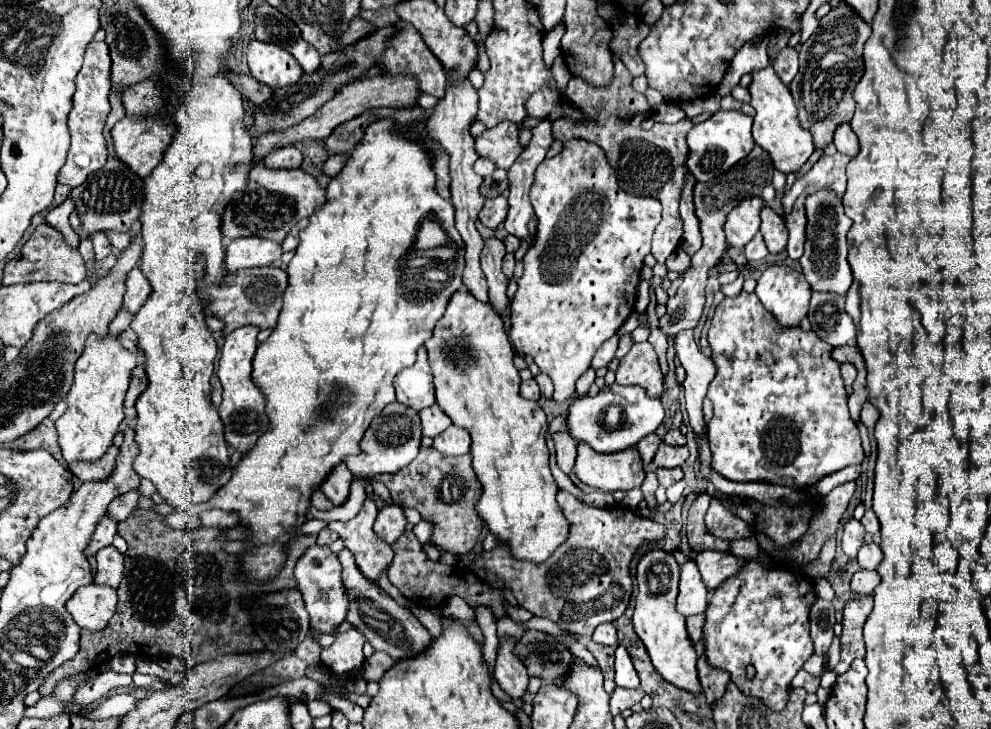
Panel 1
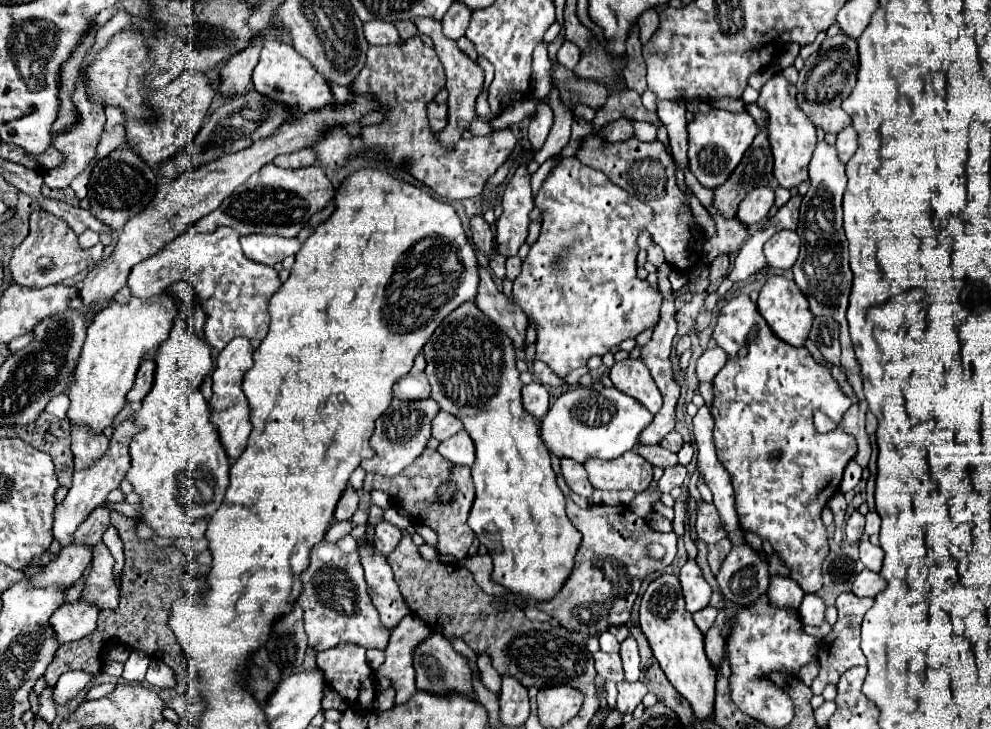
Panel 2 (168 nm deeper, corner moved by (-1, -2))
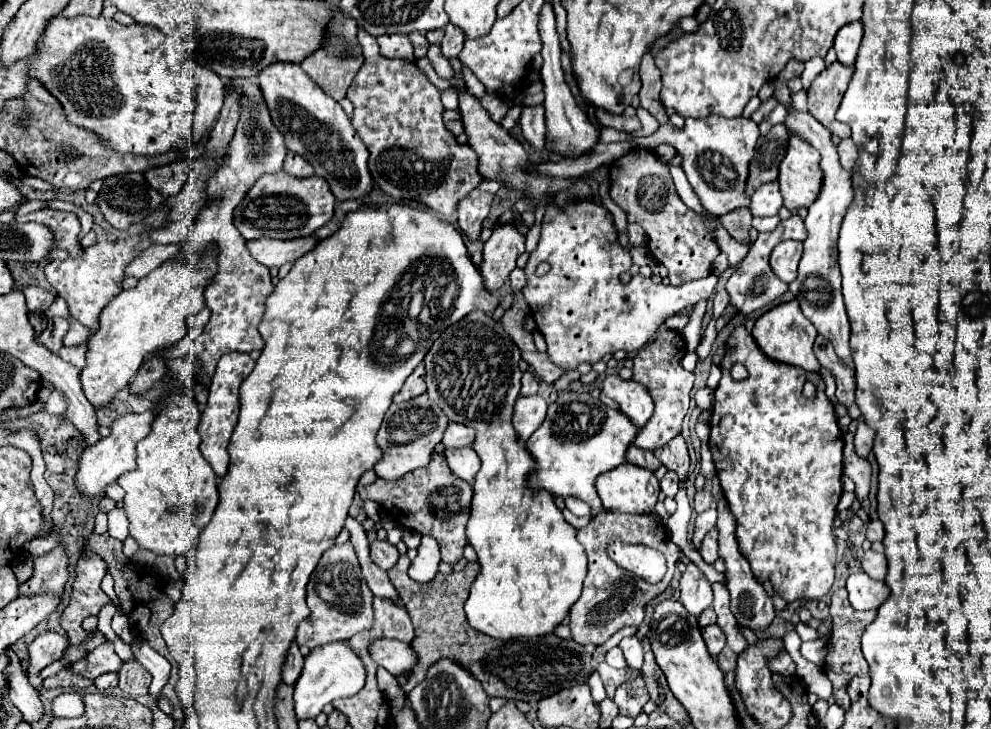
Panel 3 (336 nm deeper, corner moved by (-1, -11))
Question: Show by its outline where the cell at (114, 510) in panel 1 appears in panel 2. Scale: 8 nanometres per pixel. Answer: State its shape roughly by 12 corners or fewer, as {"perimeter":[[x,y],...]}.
{"perimeter":[[97,506],[77,528],[75,544],[97,544],[111,526],[109,506]]}

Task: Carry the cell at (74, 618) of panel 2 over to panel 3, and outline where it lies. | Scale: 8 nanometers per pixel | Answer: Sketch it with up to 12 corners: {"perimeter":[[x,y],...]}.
{"perimeter":[[43,631],[27,645],[27,675],[35,689],[43,687],[39,671],[61,659],[69,639]]}

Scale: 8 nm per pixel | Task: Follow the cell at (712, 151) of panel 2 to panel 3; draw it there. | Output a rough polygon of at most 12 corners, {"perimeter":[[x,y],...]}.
{"perimeter":[[745,117],[685,119],[633,139],[673,145],[701,205],[715,217],[747,207],[759,127]]}

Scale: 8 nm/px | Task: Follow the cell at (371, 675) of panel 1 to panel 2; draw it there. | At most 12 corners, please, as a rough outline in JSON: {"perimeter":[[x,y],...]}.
{"perimeter":[[417,616],[391,630],[377,678],[389,678],[395,702],[415,690],[413,648],[431,634]]}

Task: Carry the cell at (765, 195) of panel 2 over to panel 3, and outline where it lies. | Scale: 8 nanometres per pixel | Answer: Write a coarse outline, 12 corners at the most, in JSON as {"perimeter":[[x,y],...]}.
{"perimeter":[[763,183],[751,199],[753,217],[777,215],[779,183]]}

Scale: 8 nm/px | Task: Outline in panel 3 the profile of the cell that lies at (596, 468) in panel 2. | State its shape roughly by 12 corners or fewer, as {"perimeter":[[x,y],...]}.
{"perimeter":[[633,463],[603,473],[605,509],[651,513],[659,479]]}

